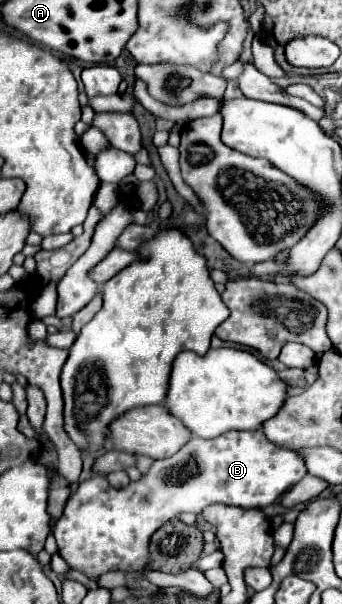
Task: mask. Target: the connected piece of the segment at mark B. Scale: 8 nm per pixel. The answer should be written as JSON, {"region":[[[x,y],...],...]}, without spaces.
{"region":[[[226,431],[216,439],[192,437],[176,455],[154,461],[146,475],[122,489],[114,489],[106,477],[78,483],[52,533],[66,563],[92,579],[114,569],[144,571],[148,539],[178,513],[198,515],[210,503],[266,507],[306,473],[300,453],[268,443],[262,431]]]}

